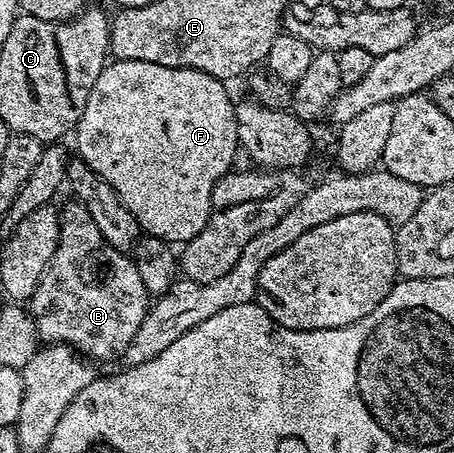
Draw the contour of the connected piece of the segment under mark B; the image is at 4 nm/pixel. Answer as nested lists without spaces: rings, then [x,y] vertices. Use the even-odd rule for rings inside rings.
[[[71,200],[67,207],[59,210],[57,252],[53,252],[49,268],[45,268],[29,299],[29,309],[44,343],[70,346],[84,358],[96,363],[111,362],[114,358],[122,359],[133,336],[137,336],[137,328],[141,328],[141,320],[145,320],[149,309],[149,295],[145,284],[141,284],[141,276],[134,261],[108,244],[105,236],[101,236],[101,231],[97,229],[97,224],[93,224],[93,216],[89,216],[87,209],[77,200]]]

